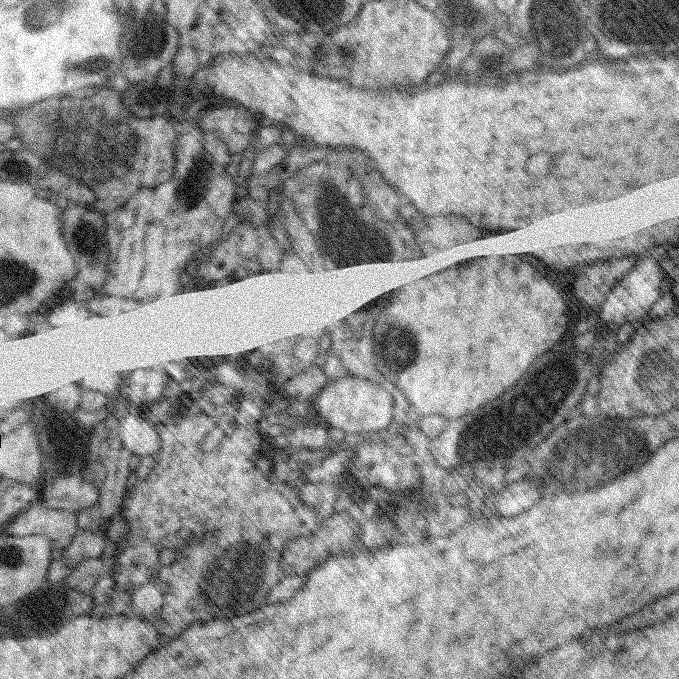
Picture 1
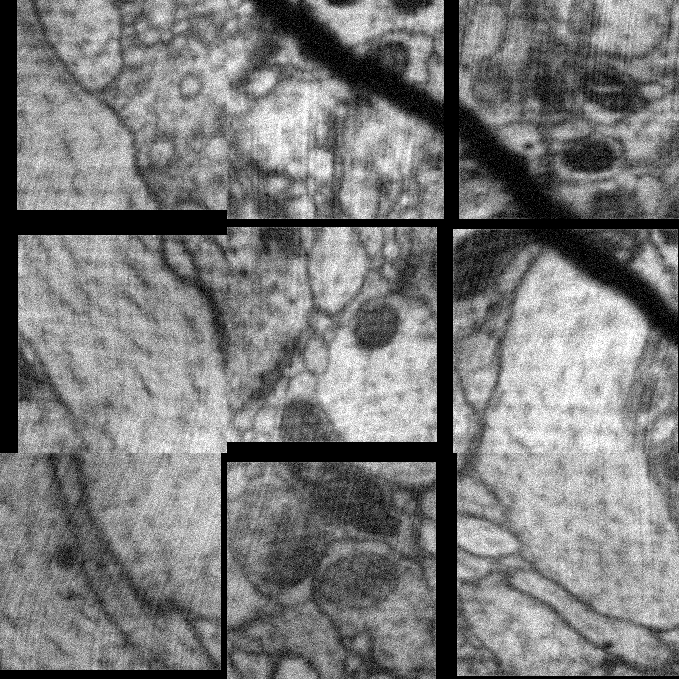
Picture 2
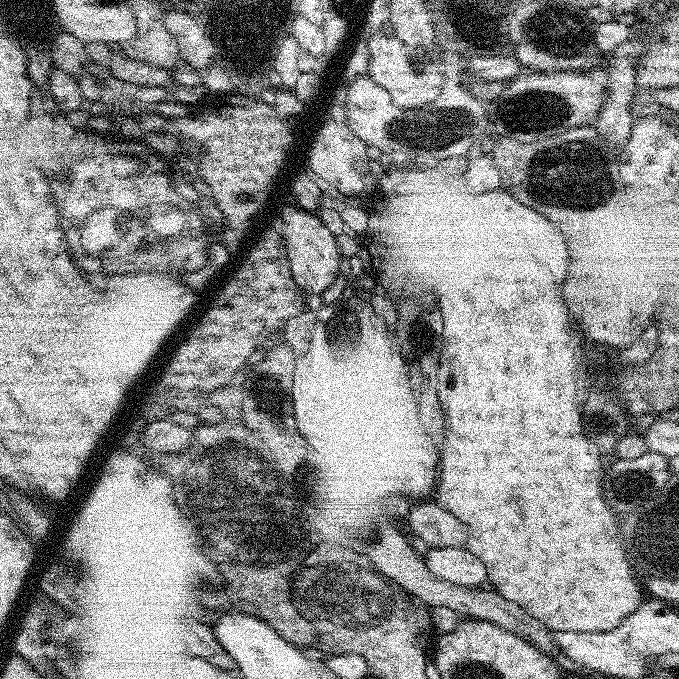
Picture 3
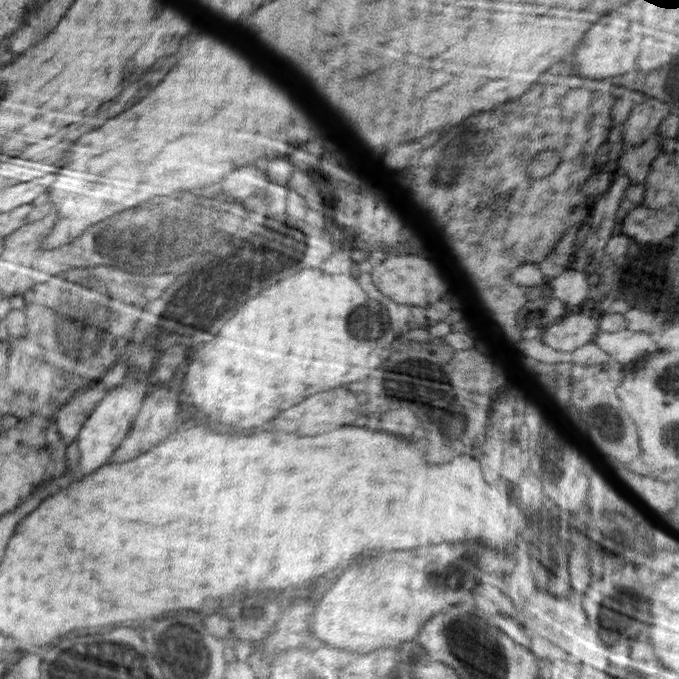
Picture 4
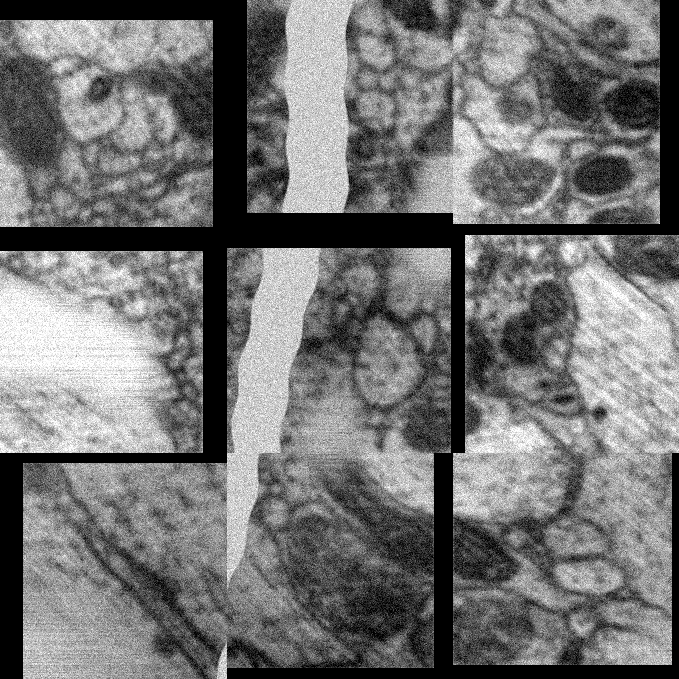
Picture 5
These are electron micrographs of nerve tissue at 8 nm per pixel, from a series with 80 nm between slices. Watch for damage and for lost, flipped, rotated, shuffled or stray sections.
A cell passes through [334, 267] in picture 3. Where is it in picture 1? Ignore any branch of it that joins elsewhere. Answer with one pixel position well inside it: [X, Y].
[357, 405]

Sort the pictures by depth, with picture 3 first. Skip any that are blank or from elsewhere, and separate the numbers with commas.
3, 5, 2, 4, 1

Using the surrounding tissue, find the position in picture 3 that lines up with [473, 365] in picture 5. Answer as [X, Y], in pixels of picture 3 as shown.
[365, 272]

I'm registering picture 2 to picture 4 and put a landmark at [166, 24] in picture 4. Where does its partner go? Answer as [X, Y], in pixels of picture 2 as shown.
[58, 556]

